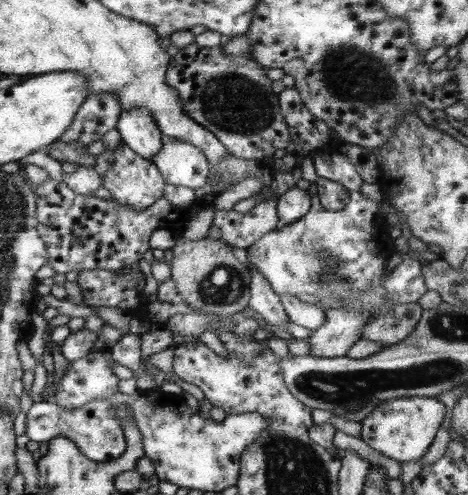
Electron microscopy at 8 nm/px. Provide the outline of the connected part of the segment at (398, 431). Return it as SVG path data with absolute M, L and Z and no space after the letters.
M405 396L381 401L380 407L363 414L360 419L361 436L374 450L397 460L400 464L421 459L433 443L442 422L446 418L446 407L440 399L425 396Z

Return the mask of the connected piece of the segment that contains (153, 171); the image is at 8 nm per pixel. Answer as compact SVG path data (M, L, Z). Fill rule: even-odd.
M123 143L116 150L109 152L109 159L112 167L102 179L102 187L110 192L108 200L121 204L120 206L128 206L132 210L146 210L163 196L167 182L162 173L149 160L142 158Z

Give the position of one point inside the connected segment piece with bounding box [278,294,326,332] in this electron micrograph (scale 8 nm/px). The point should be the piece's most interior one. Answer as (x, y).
(309, 316)

